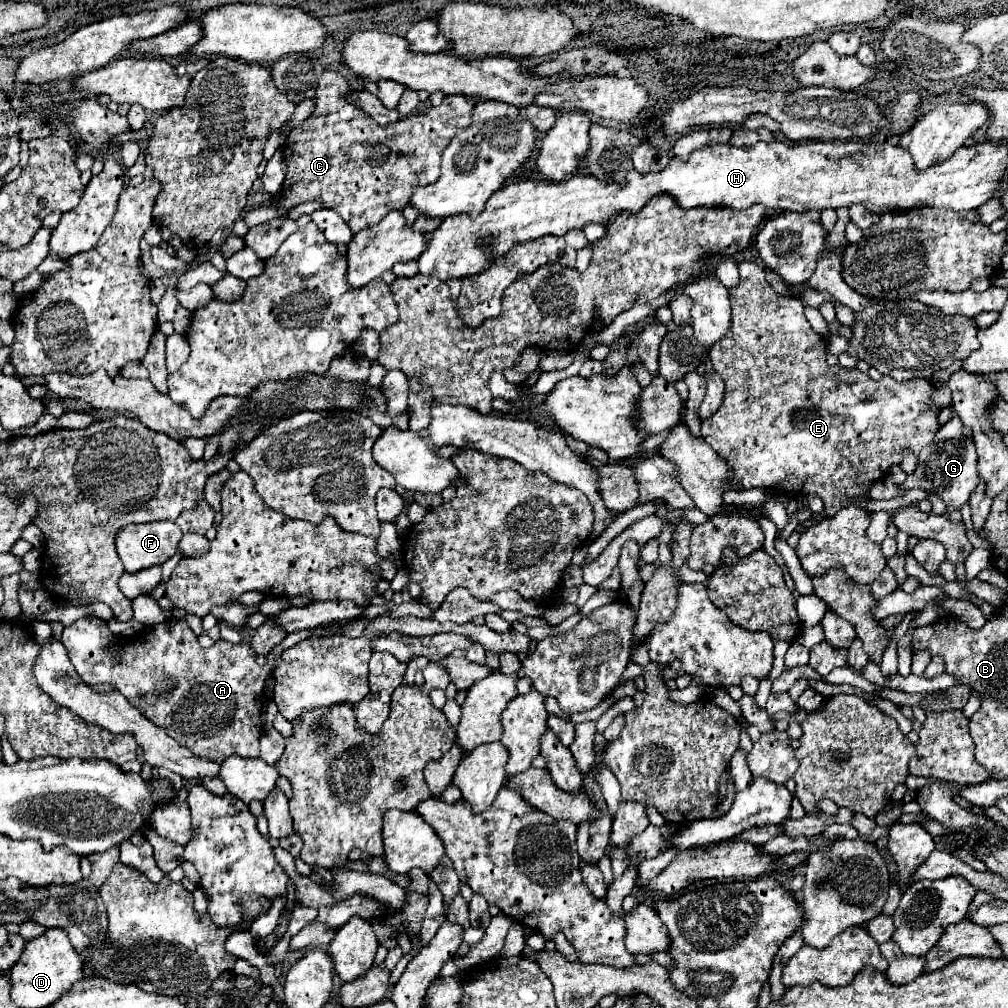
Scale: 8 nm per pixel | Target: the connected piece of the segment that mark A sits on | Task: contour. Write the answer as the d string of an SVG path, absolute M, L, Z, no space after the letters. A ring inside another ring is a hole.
M85 617L65 627L61 643L87 685L113 683L151 723L197 757L221 763L229 755L259 755L263 685L279 659L267 660L261 667L255 661L251 645L223 639L203 649L183 619L171 619L155 625L151 631L139 631L125 641L123 659L111 659L107 655L105 649L115 643L115 635L97 617Z

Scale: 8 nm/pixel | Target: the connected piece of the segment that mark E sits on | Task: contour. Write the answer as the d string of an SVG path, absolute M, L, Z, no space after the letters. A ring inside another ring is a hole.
M739 263L739 285L729 289L729 299L733 329L727 339L709 349L713 369L725 384L723 405L701 425L702 438L731 469L725 489L765 487L791 495L815 493L823 499L827 517L831 517L841 507L851 505L855 497L867 497L871 483L885 477L891 465L901 463L903 449L909 447L919 455L931 443L939 425L937 413L927 405L933 389L927 379L899 383L891 375L883 375L875 381L859 369L829 367L825 361L827 345L807 323L803 303L797 297L775 293L765 277L765 269L757 263ZM809 381L813 381L813 399L809 395Z

